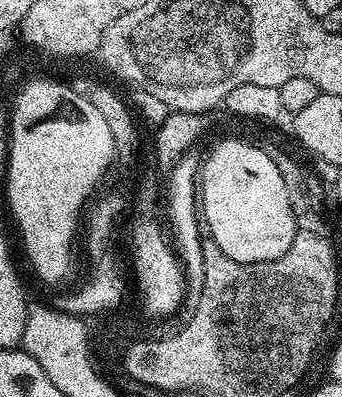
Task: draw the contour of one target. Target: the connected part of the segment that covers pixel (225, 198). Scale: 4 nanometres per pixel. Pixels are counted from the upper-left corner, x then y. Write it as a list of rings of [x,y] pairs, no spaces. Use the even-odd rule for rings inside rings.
[[[242,138],[223,139],[215,143],[216,147],[212,149],[211,156],[208,159],[206,157],[201,167],[201,180],[203,183],[202,211],[205,213],[205,217],[209,219],[209,229],[213,229],[213,241],[217,241],[221,253],[225,253],[235,261],[246,261],[249,257],[263,257],[267,261],[273,261],[277,257],[281,257],[281,253],[285,253],[285,249],[289,249],[289,245],[293,245],[293,237],[297,230],[293,210],[290,208],[289,197],[286,195],[285,181],[281,179],[281,173],[268,155],[268,152],[262,146],[261,148],[254,147],[251,143],[243,142]]]

